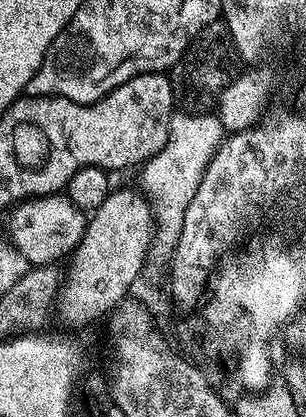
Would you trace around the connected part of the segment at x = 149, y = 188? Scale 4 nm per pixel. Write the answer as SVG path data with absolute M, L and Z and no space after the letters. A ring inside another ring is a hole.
M177 111L169 122L167 145L157 155L146 160L142 168L145 175L144 190L152 195L155 213L161 228L178 231L182 227L183 213L187 211L195 189L214 152L225 136L225 130L216 114L203 111Z

